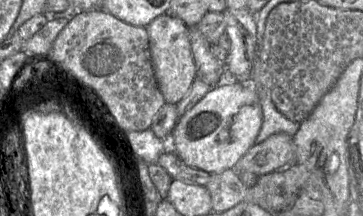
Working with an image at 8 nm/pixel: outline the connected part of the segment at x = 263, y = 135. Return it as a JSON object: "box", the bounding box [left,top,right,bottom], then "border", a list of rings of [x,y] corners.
{"box":[253,83,299,144],"border":[[[253,83],[257,90],[259,103],[262,109],[262,124],[256,137],[255,144],[264,141],[275,133],[286,133],[294,136],[299,129],[299,124],[281,114],[273,104],[270,92],[265,87]]]}

